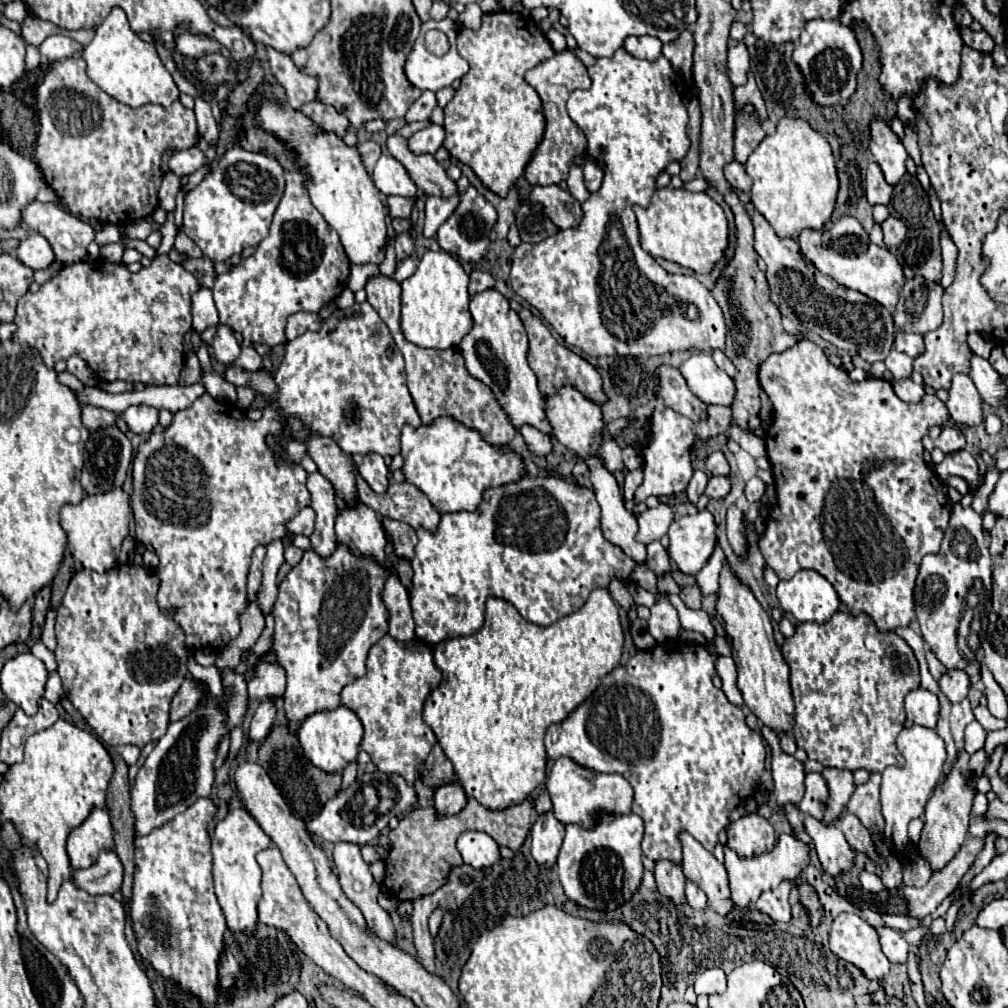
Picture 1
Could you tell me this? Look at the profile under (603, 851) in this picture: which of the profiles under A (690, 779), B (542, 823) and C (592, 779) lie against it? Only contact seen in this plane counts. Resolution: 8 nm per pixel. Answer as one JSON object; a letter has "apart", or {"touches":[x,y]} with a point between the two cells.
{"A":{"touches":[643,829]},"B":{"touches":[560,846]},"C":{"touches":[595,818]}}

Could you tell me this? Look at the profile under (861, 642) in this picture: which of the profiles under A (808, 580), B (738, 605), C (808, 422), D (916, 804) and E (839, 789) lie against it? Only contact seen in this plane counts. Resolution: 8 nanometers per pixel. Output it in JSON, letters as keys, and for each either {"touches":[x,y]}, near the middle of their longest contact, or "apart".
{"A":{"touches":[820,623]},"B":{"touches":[790,687]},"C":{"touches":[872,619]},"D":{"touches":[898,751]},"E":{"touches":[839,768]}}

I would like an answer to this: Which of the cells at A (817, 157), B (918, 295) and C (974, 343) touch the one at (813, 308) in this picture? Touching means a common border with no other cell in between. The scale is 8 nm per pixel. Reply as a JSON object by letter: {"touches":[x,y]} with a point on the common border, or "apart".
{"A":{"touches":[770,223]},"B":{"touches":[893,320]},"C":"apart"}

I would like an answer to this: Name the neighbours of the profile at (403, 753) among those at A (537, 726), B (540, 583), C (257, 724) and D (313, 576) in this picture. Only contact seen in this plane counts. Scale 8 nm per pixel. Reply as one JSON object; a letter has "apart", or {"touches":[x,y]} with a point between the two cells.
{"A":{"touches":[430,694]},"B":{"touches":[424,641]},"C":"apart","D":{"touches":[365,669]}}

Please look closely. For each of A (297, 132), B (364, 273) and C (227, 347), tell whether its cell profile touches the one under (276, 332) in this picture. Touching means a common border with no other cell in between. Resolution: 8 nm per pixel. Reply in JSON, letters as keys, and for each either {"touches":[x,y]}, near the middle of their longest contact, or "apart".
{"A":{"touches":[324,218]},"B":{"touches":[348,275]},"C":{"touches":[228,326]}}

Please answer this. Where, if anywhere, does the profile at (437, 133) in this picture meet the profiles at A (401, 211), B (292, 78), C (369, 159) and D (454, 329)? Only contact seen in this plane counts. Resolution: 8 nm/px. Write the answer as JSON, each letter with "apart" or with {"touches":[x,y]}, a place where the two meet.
{"A":"apart","B":"apart","C":"apart","D":"apart"}

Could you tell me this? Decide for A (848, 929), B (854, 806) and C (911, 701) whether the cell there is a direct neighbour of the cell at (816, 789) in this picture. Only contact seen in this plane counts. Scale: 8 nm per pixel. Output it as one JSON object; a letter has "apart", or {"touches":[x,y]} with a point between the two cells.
{"A":"apart","B":"apart","C":"apart"}

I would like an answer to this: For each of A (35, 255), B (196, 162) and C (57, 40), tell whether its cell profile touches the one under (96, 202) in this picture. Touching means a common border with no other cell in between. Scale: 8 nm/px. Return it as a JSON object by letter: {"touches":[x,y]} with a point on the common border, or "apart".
{"A":"apart","B":{"touches":[183,150]},"C":{"touches":[62,59]}}

